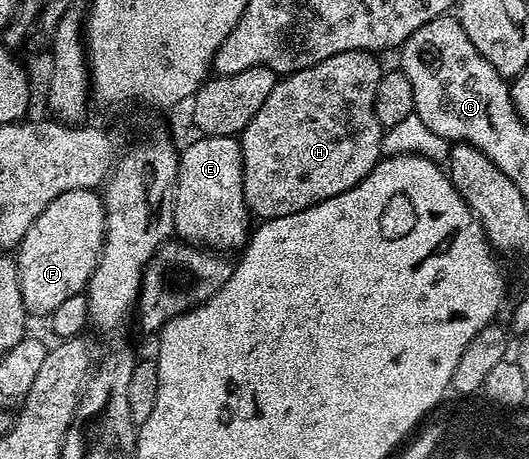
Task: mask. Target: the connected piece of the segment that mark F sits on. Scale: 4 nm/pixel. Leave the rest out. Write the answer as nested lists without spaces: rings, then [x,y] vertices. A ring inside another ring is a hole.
[[[73,190],[72,192],[64,192],[60,196],[56,196],[56,200],[52,200],[52,204],[48,204],[48,208],[44,208],[44,212],[40,212],[40,216],[36,216],[36,220],[32,220],[32,228],[28,228],[28,232],[24,232],[22,243],[16,247],[16,261],[18,263],[18,275],[20,276],[20,294],[24,296],[24,308],[27,315],[42,314],[48,316],[52,312],[56,312],[56,307],[63,300],[69,300],[71,296],[83,293],[86,285],[90,283],[92,272],[96,268],[96,264],[102,255],[102,245],[106,239],[106,204],[101,193],[93,190]]]

